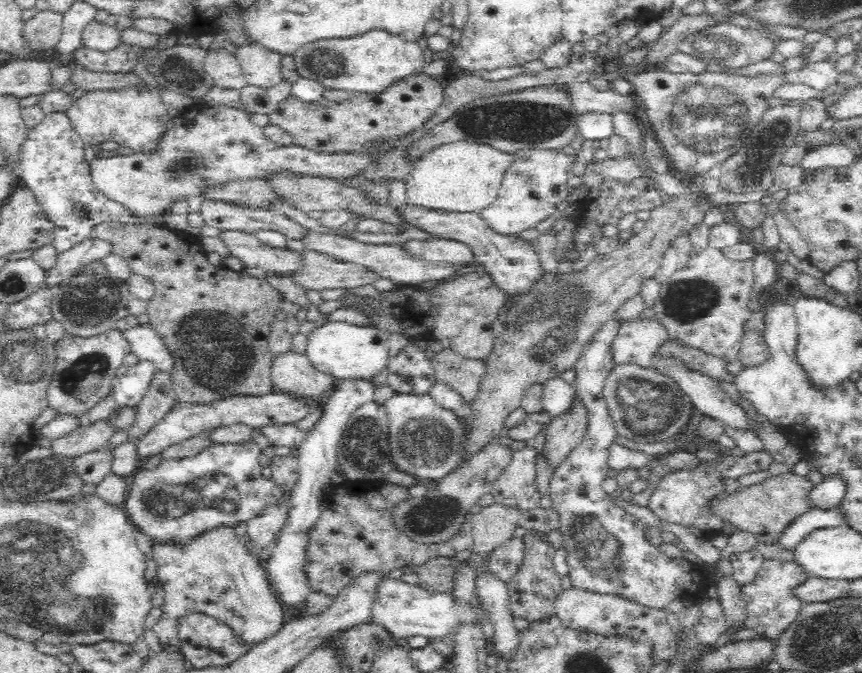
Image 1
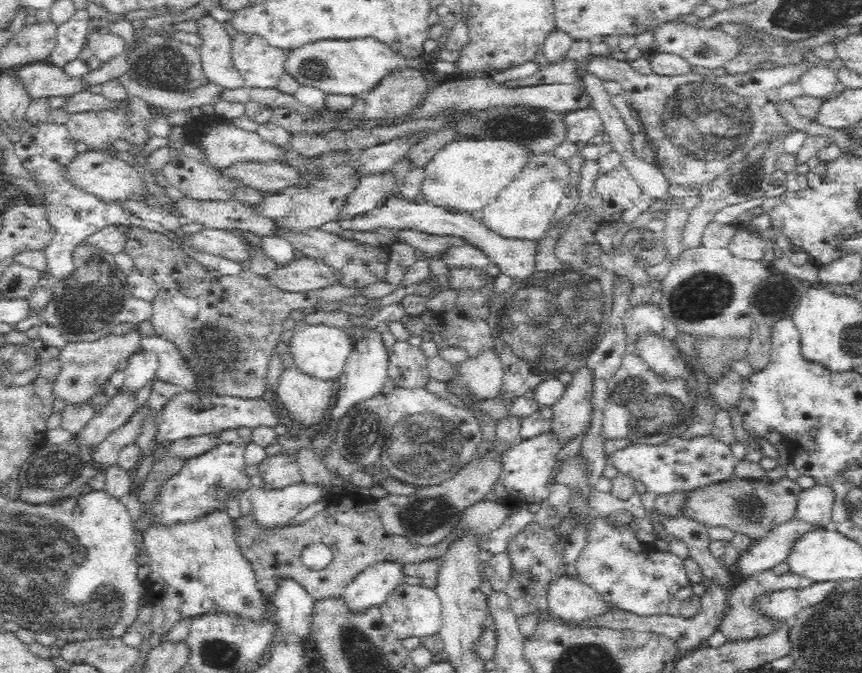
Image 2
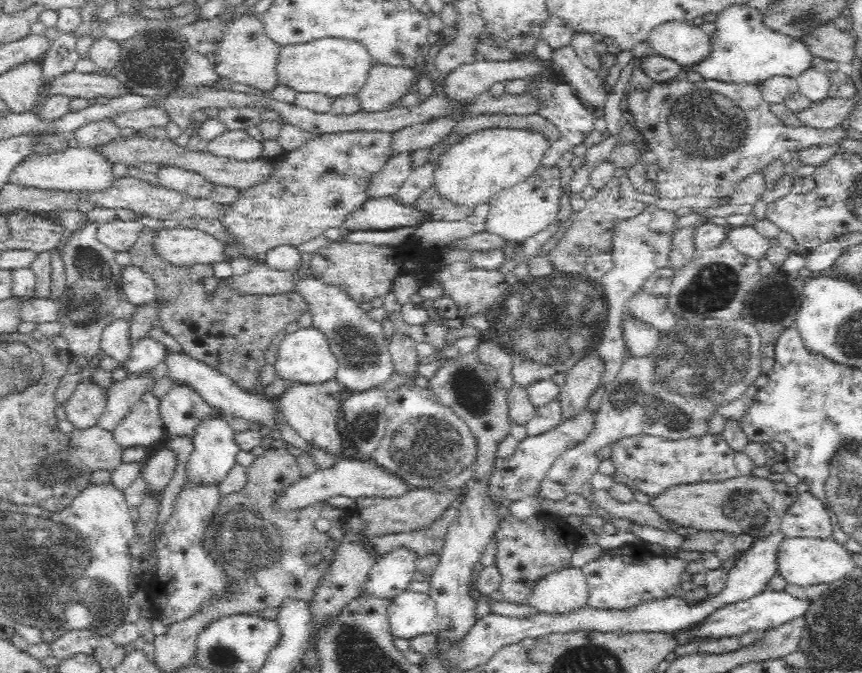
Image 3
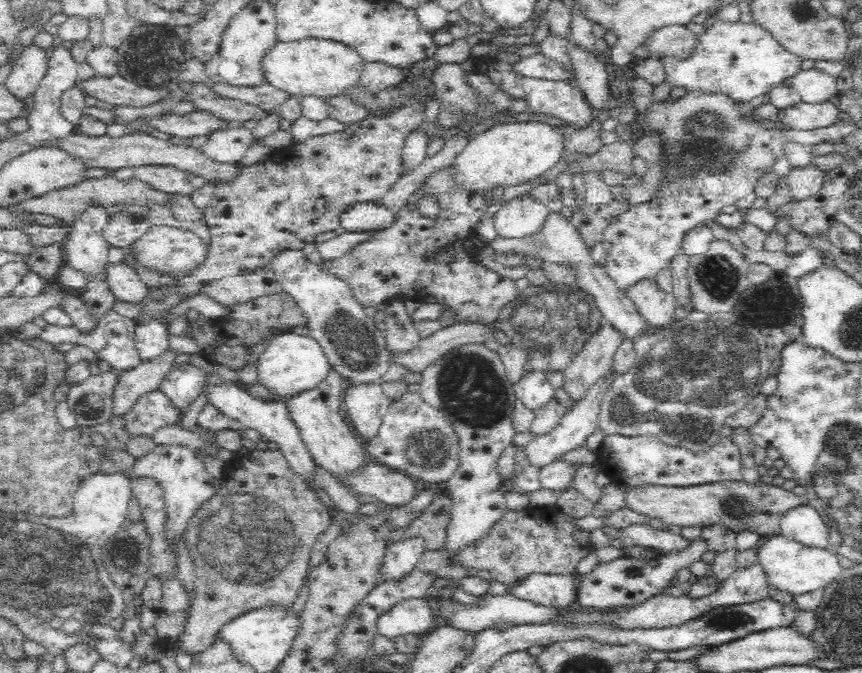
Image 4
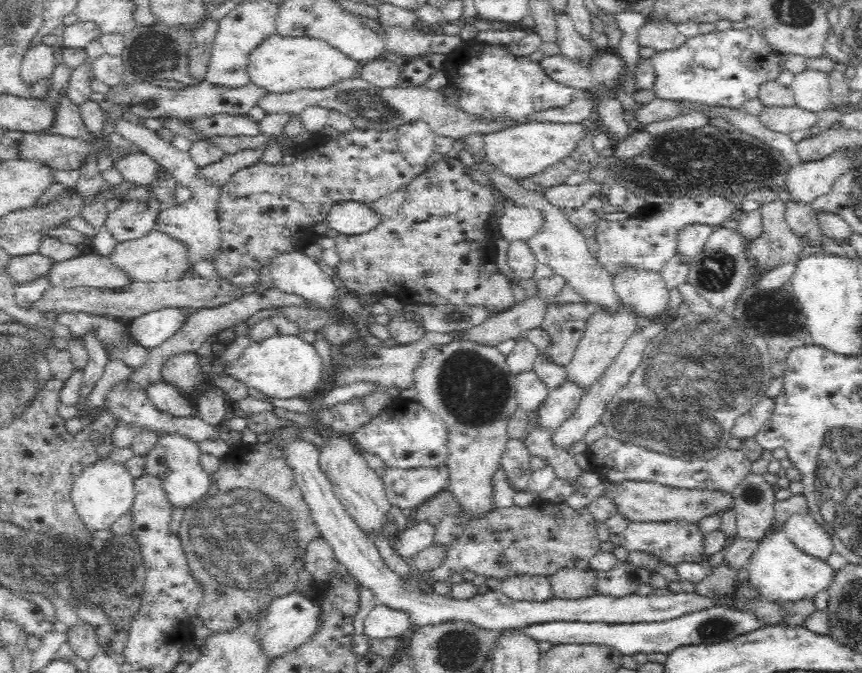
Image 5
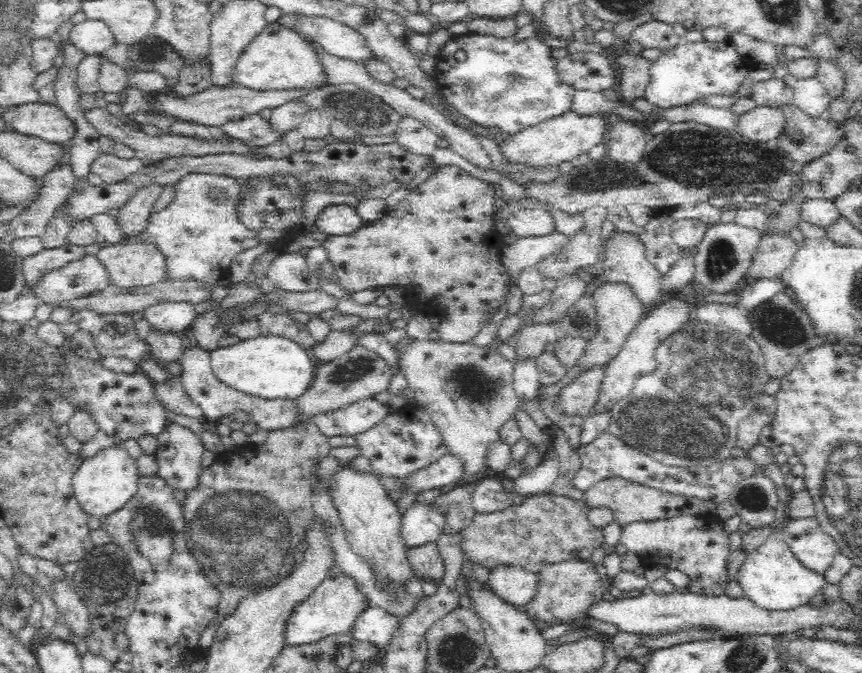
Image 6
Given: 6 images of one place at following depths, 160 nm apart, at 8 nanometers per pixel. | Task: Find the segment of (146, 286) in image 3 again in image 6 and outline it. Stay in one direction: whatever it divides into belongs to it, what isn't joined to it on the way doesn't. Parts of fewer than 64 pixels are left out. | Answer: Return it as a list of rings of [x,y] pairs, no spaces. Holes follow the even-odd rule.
[[[84,255],[45,274],[35,286],[42,303],[56,307],[60,300],[72,300],[101,291],[113,284],[106,265],[97,255]]]

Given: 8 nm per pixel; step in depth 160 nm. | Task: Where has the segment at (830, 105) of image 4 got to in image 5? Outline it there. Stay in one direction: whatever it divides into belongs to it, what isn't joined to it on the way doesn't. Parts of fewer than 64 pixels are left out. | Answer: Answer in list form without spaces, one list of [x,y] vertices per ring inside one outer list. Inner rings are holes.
[[[795,104],[791,107],[766,107],[758,117],[766,128],[790,133],[794,130],[812,128],[822,119],[821,113],[822,111],[812,112]]]

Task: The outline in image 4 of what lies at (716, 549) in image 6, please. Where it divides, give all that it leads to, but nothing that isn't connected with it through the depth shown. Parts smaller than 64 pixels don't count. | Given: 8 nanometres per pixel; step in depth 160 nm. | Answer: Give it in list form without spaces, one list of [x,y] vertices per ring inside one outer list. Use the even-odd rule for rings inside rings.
[[[628,524],[619,529],[620,544],[659,549],[664,554],[683,551],[691,541],[682,537],[678,530],[656,530],[645,524]]]

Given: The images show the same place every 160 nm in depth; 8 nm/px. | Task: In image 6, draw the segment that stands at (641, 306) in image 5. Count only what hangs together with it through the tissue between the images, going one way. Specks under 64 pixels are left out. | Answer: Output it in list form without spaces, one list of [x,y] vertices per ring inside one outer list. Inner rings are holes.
[[[629,236],[612,240],[607,244],[605,259],[603,260],[603,274],[601,280],[610,284],[624,284],[630,287],[632,295],[646,307],[647,311],[659,306],[662,302],[662,279],[663,274],[654,268],[642,251],[642,245],[636,240],[631,240]]]

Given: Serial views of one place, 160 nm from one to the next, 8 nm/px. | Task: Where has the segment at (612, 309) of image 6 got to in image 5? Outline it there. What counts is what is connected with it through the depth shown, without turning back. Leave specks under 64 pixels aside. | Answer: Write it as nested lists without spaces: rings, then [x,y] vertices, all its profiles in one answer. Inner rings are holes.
[[[594,308],[594,316],[587,324],[585,334],[574,353],[574,358],[565,367],[567,382],[586,392],[614,363],[614,360],[624,349],[626,341],[630,340],[630,336],[636,333],[636,328],[637,321],[630,311],[622,311],[618,313],[618,316],[611,316],[600,311],[600,308]]]

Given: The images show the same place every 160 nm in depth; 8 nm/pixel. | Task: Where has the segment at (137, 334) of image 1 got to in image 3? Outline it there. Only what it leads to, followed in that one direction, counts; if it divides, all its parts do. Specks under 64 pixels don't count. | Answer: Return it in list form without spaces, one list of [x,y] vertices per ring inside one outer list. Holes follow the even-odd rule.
[[[166,348],[164,364],[166,365],[166,378],[172,380],[174,387],[190,388],[194,390],[202,399],[220,411],[233,414],[240,418],[246,419],[252,423],[253,426],[271,427],[277,429],[275,426],[274,405],[267,401],[266,398],[261,394],[247,394],[243,392],[238,386],[234,385],[234,382],[227,376],[218,373],[214,368],[187,356],[183,352],[174,352],[174,350],[168,350]]]

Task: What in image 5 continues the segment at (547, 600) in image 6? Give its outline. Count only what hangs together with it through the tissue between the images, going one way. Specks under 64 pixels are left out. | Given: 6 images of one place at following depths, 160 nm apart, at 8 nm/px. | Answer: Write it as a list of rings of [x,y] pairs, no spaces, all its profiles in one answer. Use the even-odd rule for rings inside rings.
[[[562,569],[551,576],[553,591],[558,598],[576,600],[593,596],[595,571],[588,569]]]

